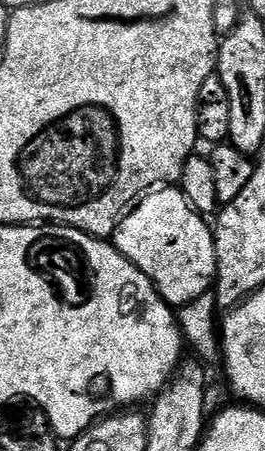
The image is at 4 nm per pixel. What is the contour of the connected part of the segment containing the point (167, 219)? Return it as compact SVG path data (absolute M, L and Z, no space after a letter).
M160 187L141 196L134 207L120 218L120 226L114 234L117 251L132 265L139 267L154 283L160 298L173 307L179 307L198 299L213 288L216 279L216 239L214 229L197 213L179 187Z

